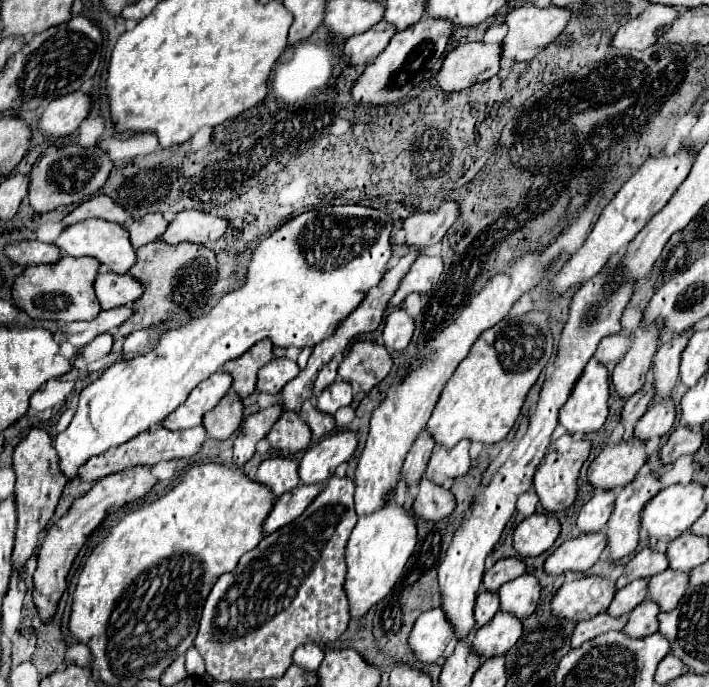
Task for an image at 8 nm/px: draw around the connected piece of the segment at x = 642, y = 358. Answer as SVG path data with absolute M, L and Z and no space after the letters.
M656 327L640 333L624 359L614 367L612 385L622 399L628 399L644 387L646 373L652 367L652 355L658 349L658 335L660 331L656 331Z

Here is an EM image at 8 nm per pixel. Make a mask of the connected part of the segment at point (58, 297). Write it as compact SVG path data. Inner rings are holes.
M64 257L60 263L26 267L14 281L12 297L32 319L52 321L92 321L100 313L100 303L94 295L94 281L98 277L100 261L94 257Z

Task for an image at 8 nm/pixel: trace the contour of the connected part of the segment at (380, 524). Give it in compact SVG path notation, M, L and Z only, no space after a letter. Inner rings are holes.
M394 493L380 511L366 517L358 517L358 523L346 545L348 571L344 591L350 603L350 619L362 619L378 601L382 601L392 591L398 577L402 575L406 561L414 551L414 545L416 545L414 515L396 505Z

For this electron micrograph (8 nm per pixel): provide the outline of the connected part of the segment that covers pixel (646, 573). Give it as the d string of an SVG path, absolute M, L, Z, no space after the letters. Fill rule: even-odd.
M646 547L624 567L622 575L616 581L616 589L626 587L634 579L650 579L664 569L668 569L668 559L664 559L664 553L652 553L650 547Z

